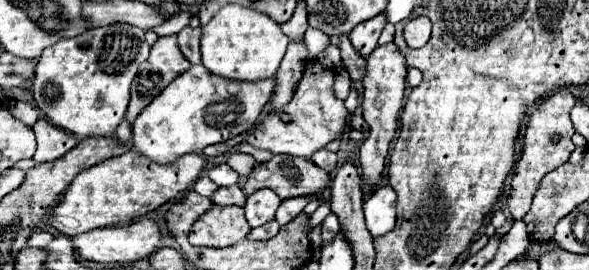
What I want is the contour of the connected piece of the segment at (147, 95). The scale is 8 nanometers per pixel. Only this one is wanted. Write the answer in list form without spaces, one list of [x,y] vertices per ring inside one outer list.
[[[161,36],[153,48],[149,58],[141,64],[139,74],[133,80],[131,102],[127,108],[127,120],[133,122],[137,114],[171,84],[179,74],[191,68],[191,62],[183,58],[177,46],[177,36]]]

